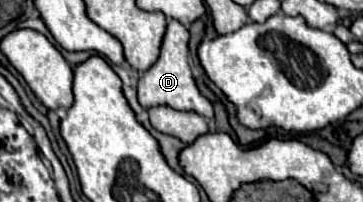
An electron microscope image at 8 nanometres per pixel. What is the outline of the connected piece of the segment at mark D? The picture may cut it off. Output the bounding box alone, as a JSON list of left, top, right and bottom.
[139,19,213,119]

